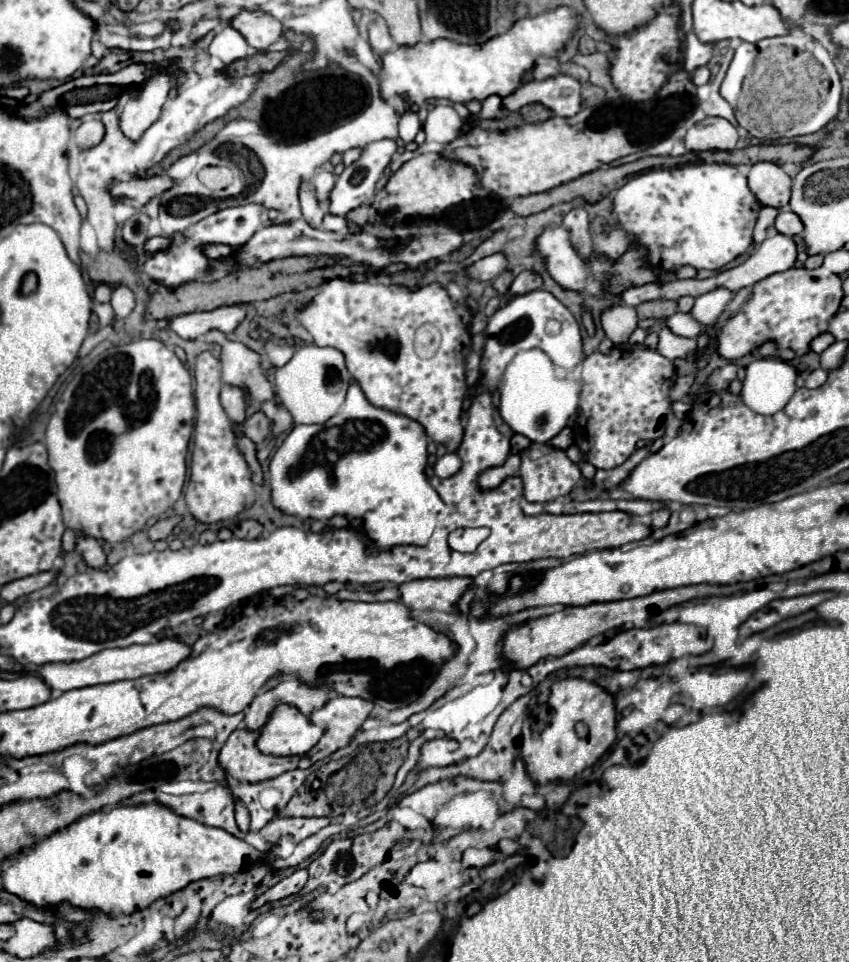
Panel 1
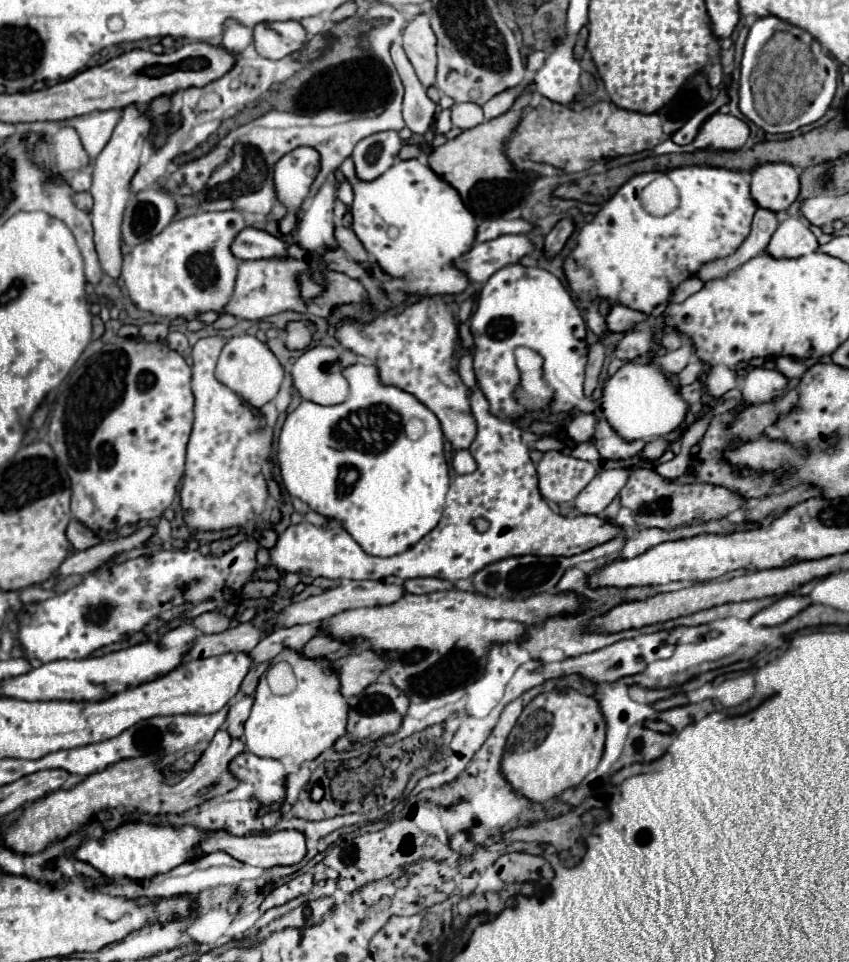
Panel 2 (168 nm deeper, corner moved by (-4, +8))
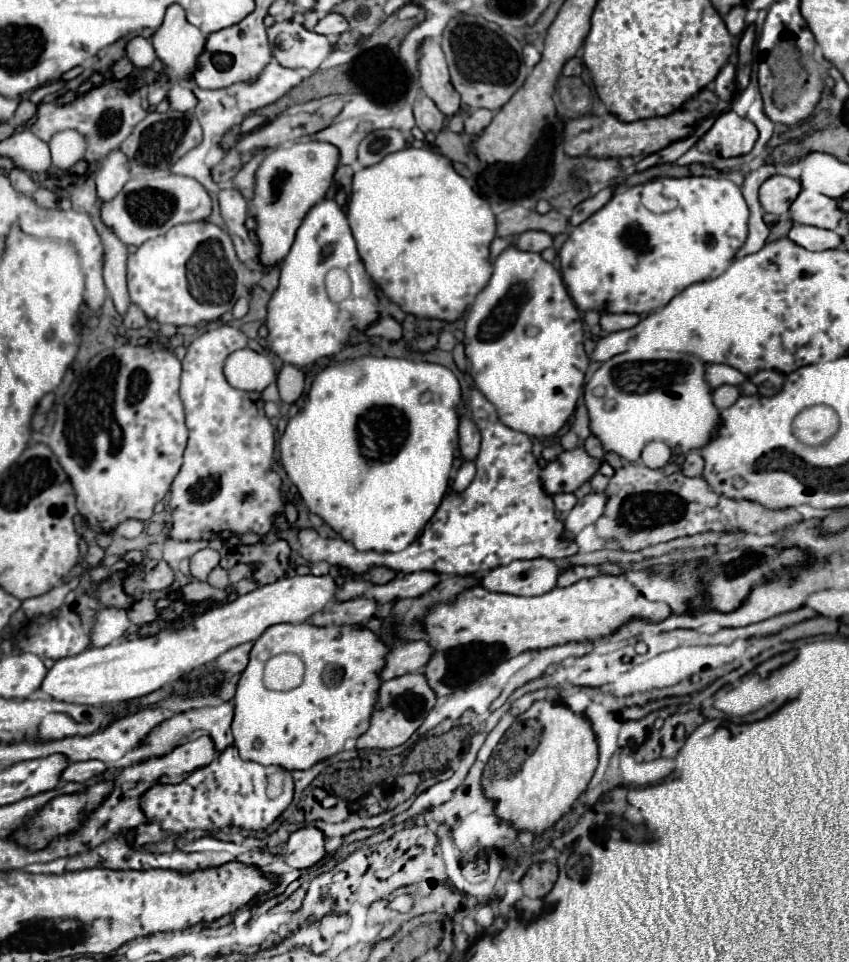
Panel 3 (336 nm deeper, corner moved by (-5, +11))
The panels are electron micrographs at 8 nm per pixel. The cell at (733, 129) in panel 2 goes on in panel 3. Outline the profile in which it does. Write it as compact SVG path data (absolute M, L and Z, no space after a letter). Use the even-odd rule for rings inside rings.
M729 110L715 120L695 146L717 158L733 158L751 152L757 136L759 132L751 120Z

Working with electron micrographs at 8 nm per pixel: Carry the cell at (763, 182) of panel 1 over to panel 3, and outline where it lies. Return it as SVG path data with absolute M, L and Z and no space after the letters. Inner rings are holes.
M771 176L759 188L759 202L769 214L785 214L797 194L801 192L801 182L791 176Z

